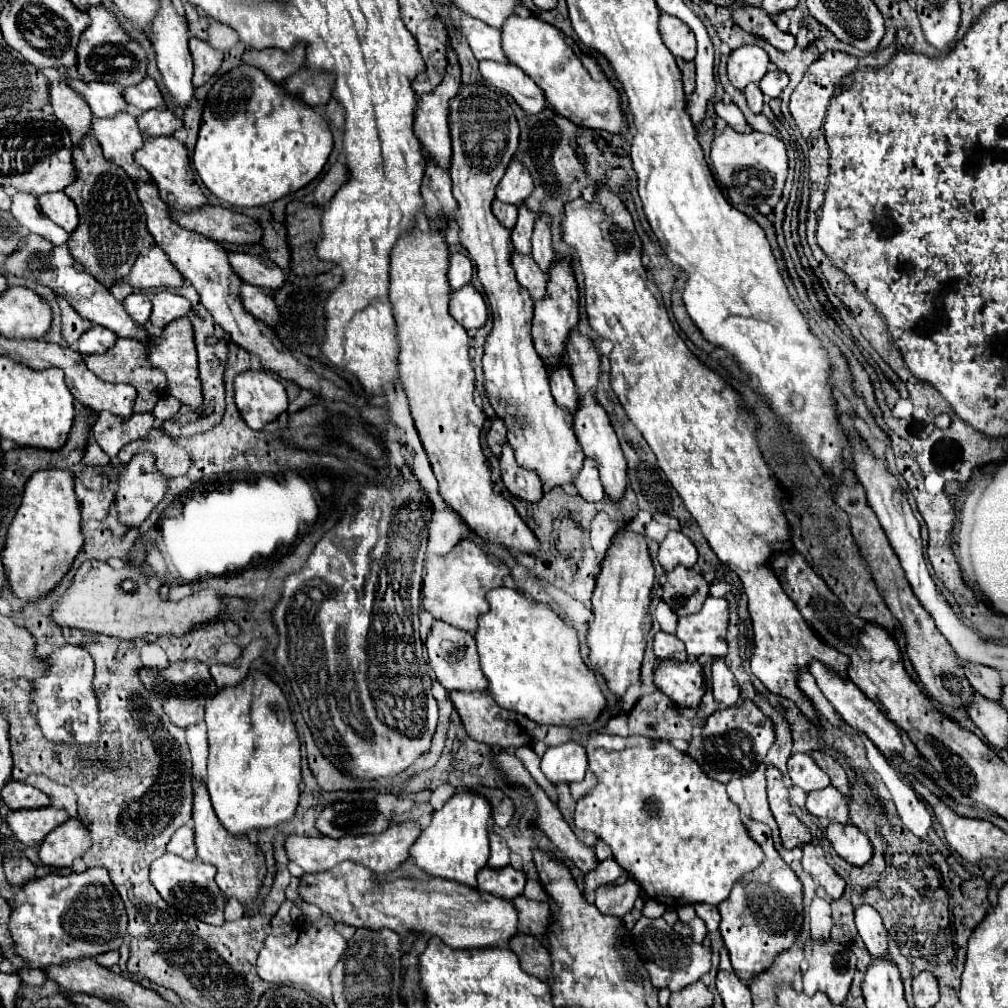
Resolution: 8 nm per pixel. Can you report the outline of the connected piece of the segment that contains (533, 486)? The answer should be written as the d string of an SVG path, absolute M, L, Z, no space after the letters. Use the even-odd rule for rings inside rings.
M506 443L502 447L502 455L500 455L500 471L502 471L502 481L506 485L506 489L528 503L536 503L542 497L542 483L538 479L536 473L530 473L526 469L522 469L516 459L514 453L510 449L510 445Z

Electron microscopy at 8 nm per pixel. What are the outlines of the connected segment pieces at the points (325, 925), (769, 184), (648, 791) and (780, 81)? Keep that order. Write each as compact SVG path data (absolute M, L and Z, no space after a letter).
M322 917L316 925L310 927L312 931L292 931L288 935L268 935L266 945L258 955L256 973L260 979L268 983L300 983L324 997L332 997L330 985L330 971L338 963L338 957L346 949L346 939L334 929L330 917Z
M728 99L718 101L714 109L716 115L730 125L724 129L724 133L716 135L712 143L712 155L710 155L724 193L732 203L746 203L746 205L768 203L774 207L782 197L782 189L788 175L788 155L784 143L774 135L752 131L742 111Z
M596 733L586 743L588 765L598 777L598 785L576 803L574 821L580 829L596 833L612 847L612 855L642 887L642 891L672 909L694 903L722 903L744 873L756 869L764 853L748 835L740 807L728 797L726 785L710 779L702 767L678 751L668 741L650 737L618 737Z
M770 67L760 81L760 89L766 97L778 97L786 85L788 85L788 75L776 67Z

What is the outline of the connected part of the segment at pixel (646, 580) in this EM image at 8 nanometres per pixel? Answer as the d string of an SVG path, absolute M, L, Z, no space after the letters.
M620 529L602 561L600 575L596 579L596 587L592 593L592 613L594 621L588 629L588 645L590 645L590 661L598 673L602 673L608 681L608 687L622 699L628 685L640 679L642 655L646 649L646 637L652 627L650 603L652 603L652 583L654 583L654 567L648 553L648 541L644 535L630 533Z

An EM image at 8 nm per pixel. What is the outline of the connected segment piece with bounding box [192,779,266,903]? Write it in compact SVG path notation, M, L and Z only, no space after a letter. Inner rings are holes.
M194 781L194 809L192 809L192 819L194 819L194 841L196 841L196 851L198 857L204 863L212 863L218 873L216 873L216 883L222 889L224 897L236 897L240 903L250 903L256 895L258 889L262 887L264 875L266 875L266 863L260 847L252 843L246 835L232 837L226 829L222 829L208 797L208 789L202 781Z

